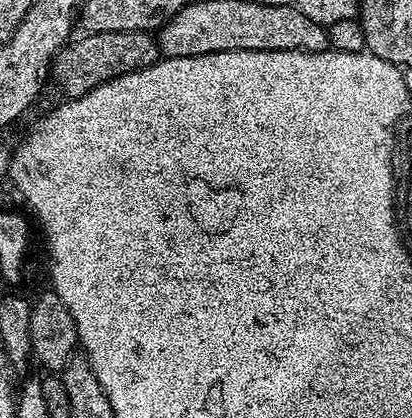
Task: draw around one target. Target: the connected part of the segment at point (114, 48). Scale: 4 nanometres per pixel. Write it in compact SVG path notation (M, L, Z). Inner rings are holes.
M93 31L68 42L67 46L55 56L49 72L52 80L59 82L67 99L76 99L113 77L133 73L158 63L161 58L159 40L149 31ZM76 42L76 43L75 43Z

